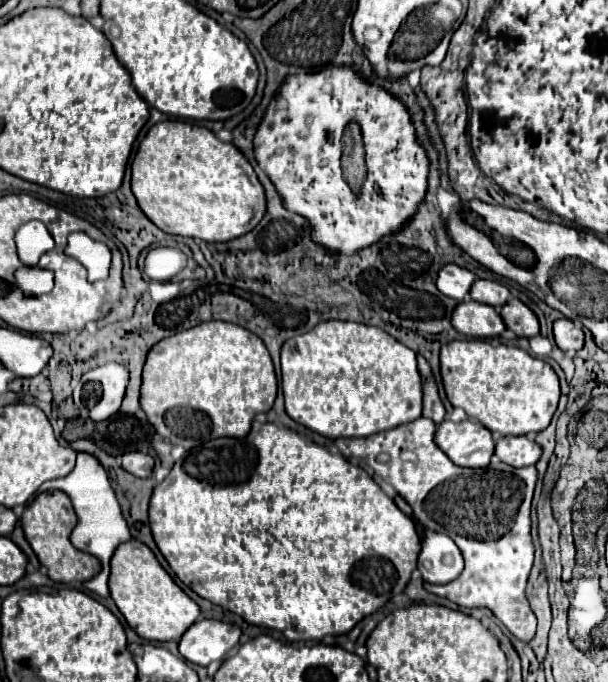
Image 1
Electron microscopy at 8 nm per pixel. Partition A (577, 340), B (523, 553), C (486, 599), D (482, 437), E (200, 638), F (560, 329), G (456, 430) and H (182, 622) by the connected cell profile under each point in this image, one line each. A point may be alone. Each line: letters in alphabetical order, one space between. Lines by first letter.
A F
B C
D G
E
H

